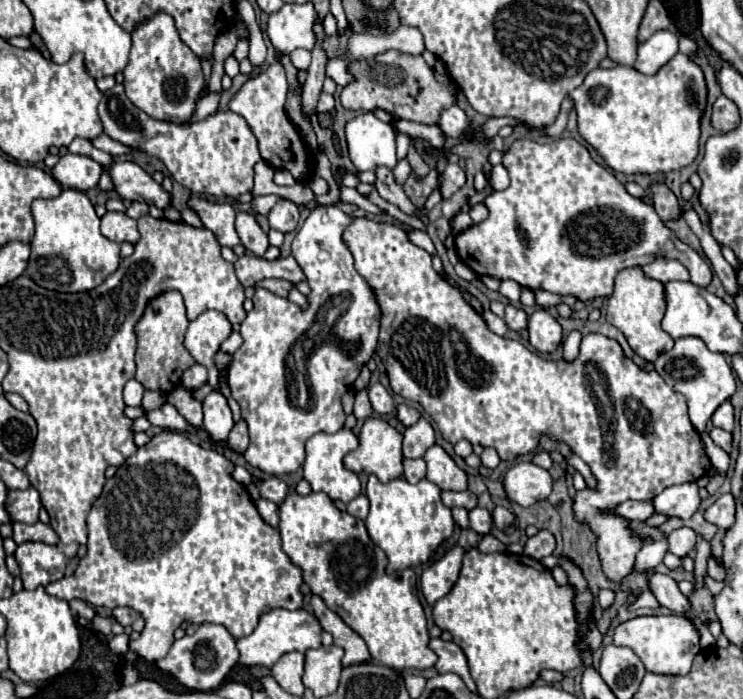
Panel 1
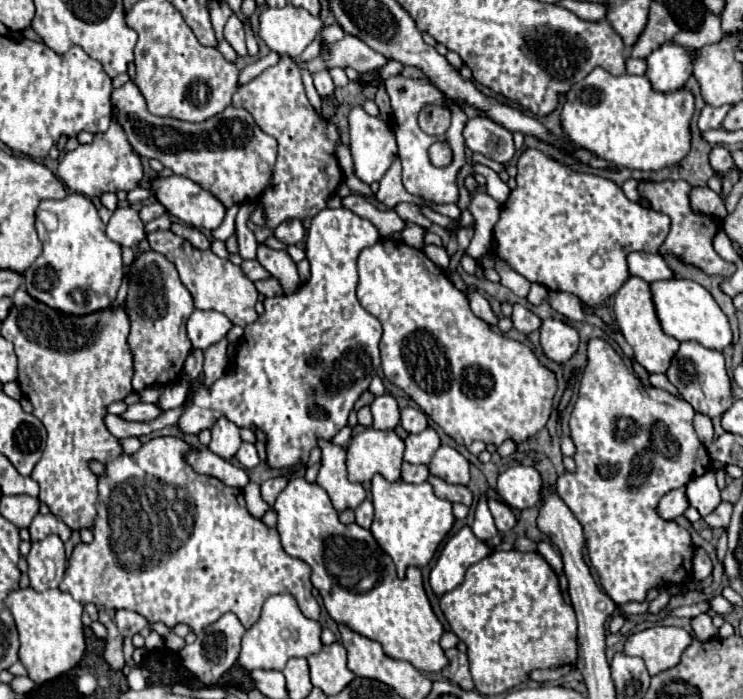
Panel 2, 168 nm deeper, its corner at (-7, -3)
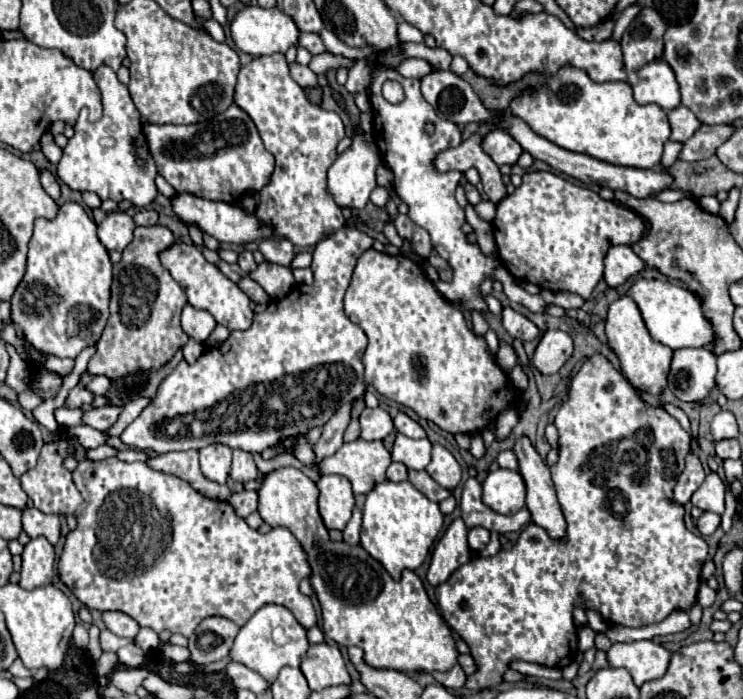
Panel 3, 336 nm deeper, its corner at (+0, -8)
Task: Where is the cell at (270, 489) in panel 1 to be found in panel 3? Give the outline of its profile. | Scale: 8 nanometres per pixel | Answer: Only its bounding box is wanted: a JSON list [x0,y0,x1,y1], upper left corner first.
[230,491,258,517]

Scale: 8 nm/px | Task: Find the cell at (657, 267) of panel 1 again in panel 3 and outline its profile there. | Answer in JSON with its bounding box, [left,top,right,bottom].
[604,245,646,287]

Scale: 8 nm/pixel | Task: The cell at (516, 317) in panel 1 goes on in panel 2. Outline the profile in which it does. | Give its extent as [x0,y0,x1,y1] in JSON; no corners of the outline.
[511,304,541,334]

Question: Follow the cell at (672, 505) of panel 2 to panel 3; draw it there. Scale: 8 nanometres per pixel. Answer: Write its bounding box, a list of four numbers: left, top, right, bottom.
[674,455,706,505]

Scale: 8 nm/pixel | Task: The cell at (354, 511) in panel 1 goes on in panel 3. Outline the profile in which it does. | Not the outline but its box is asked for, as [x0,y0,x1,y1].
[344,507,362,545]

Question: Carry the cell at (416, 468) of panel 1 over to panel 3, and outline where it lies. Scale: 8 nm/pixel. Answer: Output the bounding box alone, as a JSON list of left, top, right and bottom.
[386,463,408,483]

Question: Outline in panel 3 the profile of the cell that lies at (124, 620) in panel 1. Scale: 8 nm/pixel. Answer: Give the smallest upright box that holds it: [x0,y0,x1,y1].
[102,611,140,639]

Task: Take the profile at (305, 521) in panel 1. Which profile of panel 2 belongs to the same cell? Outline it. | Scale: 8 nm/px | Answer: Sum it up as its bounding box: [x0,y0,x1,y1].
[273,476,447,672]

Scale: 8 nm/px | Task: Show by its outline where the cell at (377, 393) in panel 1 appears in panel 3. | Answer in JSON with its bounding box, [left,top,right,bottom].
[360,407,394,441]

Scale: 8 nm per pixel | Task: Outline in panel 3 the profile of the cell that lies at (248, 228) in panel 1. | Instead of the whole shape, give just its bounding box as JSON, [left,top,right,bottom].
[250,261,294,299]

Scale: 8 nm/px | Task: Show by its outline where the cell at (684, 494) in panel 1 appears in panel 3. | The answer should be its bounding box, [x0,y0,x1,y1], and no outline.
[692,473,724,515]

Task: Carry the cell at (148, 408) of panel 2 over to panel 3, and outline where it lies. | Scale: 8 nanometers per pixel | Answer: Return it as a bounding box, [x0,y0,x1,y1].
[84,405,122,431]

